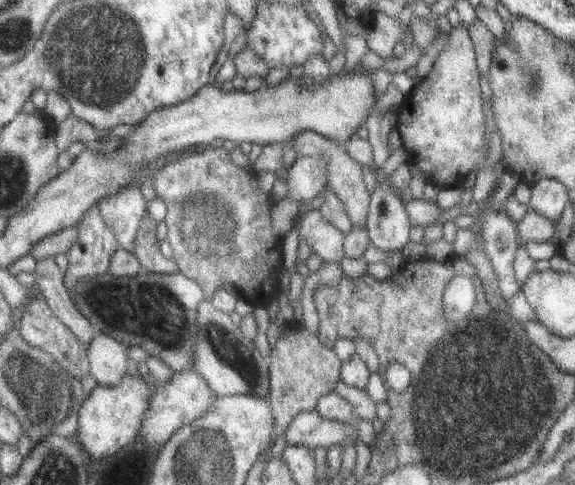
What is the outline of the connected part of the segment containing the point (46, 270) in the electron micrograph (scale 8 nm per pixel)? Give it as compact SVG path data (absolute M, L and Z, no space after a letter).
M53 258L36 261L32 277L34 286L40 290L50 312L69 329L85 350L95 333L94 328L72 305L69 292L66 292L62 284L62 272L53 262Z

